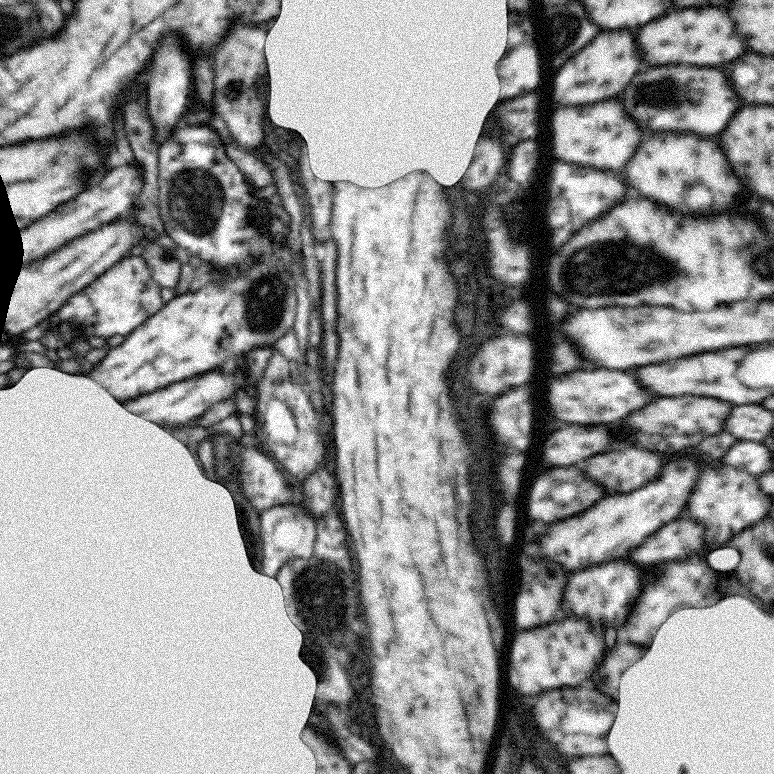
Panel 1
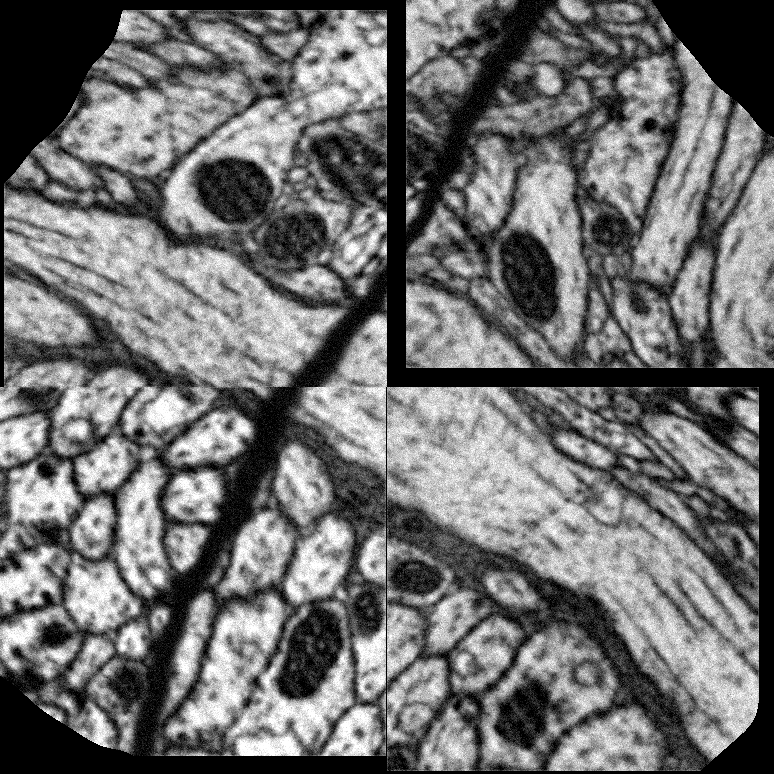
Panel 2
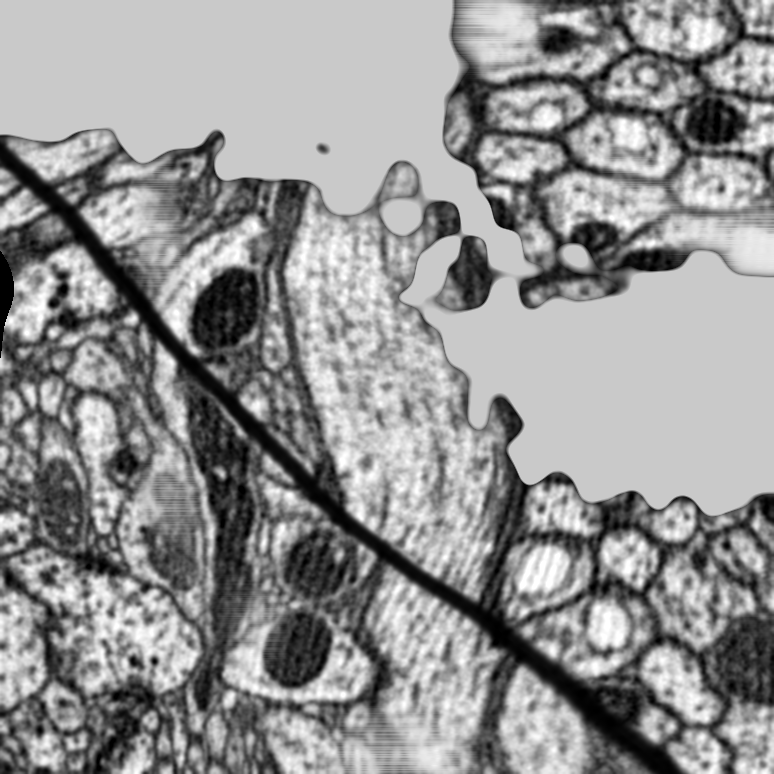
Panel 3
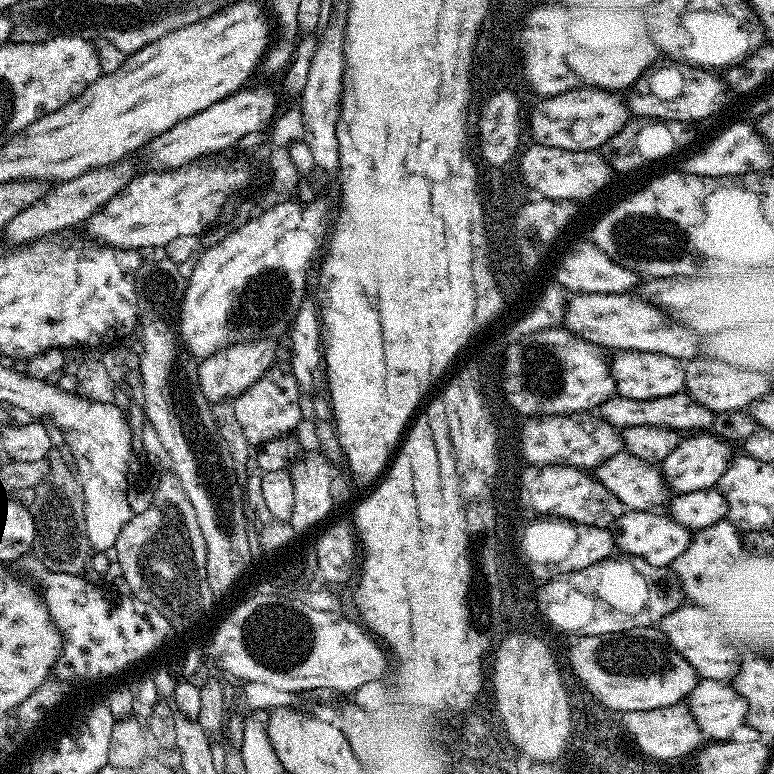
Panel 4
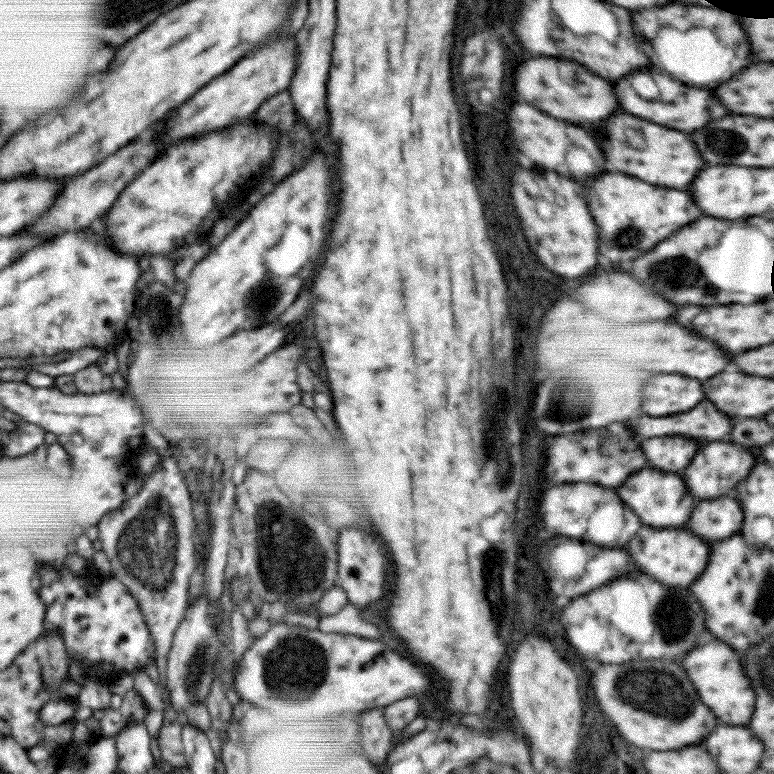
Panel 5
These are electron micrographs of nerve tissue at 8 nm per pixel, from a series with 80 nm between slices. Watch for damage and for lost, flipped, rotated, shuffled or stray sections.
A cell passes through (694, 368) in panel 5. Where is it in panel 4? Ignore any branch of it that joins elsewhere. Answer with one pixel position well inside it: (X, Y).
(626, 322)

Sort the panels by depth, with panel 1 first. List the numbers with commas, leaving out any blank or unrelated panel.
1, 2, 3, 4, 5

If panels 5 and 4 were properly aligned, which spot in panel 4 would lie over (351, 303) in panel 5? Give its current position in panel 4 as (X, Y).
(354, 306)

